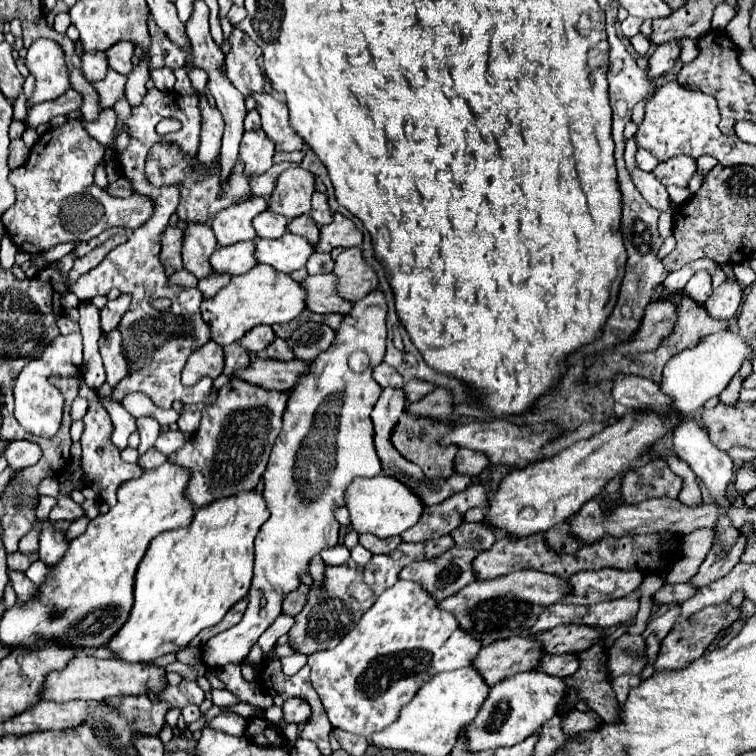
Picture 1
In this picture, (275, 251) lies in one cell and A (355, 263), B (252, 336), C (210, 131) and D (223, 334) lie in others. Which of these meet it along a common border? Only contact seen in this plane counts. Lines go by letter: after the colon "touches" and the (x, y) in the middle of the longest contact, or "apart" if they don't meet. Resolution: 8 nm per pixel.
A: apart
B: apart
C: apart
D: touches (274, 269)

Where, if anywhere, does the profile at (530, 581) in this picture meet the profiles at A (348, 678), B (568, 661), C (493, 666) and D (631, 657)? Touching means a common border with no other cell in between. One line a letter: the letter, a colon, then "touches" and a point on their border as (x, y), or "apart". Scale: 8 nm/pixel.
A: touches (459, 623)
B: apart
C: touches (506, 637)
D: apart

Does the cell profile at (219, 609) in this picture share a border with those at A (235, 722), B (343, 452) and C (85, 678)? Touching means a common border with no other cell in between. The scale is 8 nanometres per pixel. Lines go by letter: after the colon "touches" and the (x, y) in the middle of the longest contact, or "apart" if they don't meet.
A: apart
B: touches (255, 539)
C: touches (132, 662)

